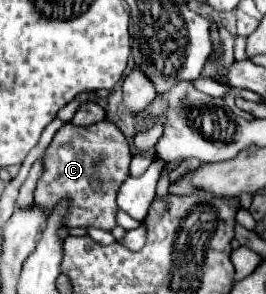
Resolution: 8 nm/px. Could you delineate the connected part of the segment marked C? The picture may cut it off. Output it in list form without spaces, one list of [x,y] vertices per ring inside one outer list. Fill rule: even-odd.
[[[109,119],[87,127],[63,123],[43,155],[43,175],[35,189],[35,203],[49,215],[53,205],[61,199],[69,199],[71,207],[65,217],[67,227],[97,227],[111,231],[117,227],[117,191],[129,177],[131,159],[133,155],[125,135]]]

